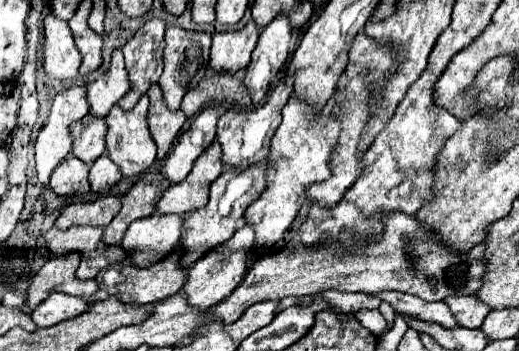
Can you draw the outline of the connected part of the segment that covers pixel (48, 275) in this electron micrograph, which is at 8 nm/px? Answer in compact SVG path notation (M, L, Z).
M71 253L67 257L51 257L31 279L31 285L27 289L27 307L33 311L51 291L69 293L75 297L89 297L93 295L99 285L95 279L79 281L75 279L75 271L79 267L81 257L77 253Z

